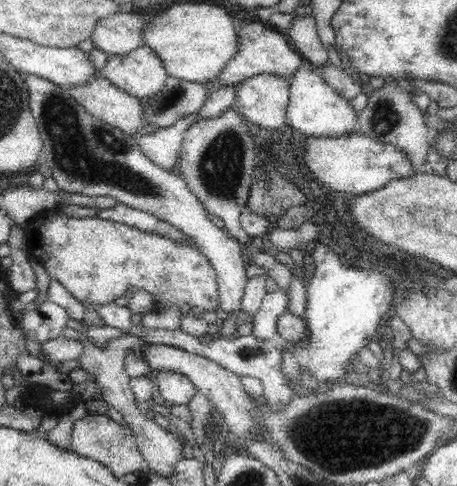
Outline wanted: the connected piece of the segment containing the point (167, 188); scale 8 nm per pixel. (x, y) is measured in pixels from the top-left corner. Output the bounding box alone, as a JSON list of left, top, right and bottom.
[24,74,248,313]

